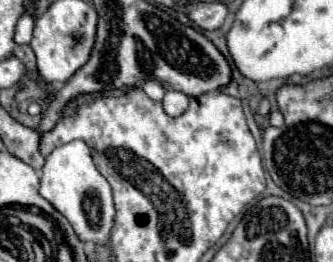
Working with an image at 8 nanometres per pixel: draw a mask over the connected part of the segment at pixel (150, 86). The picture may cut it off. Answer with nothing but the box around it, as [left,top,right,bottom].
[142,81,166,101]

